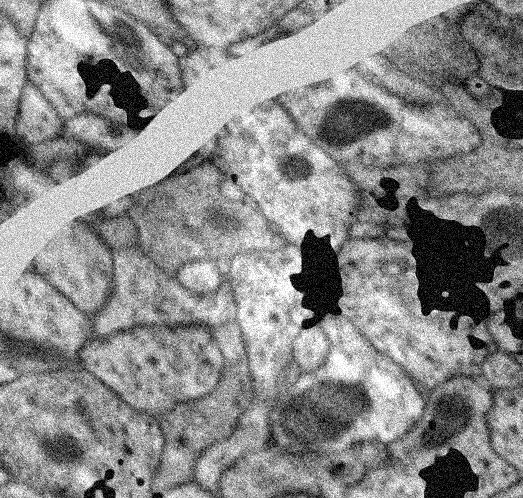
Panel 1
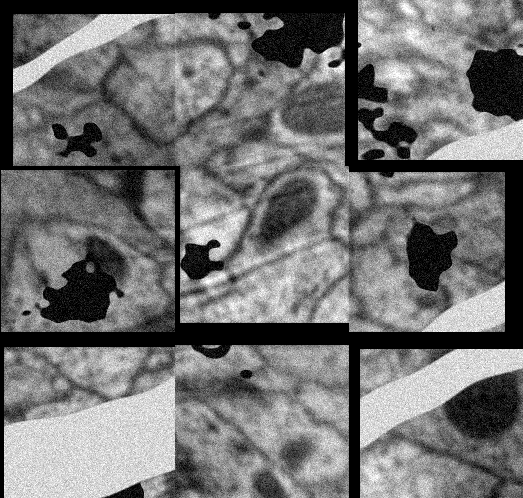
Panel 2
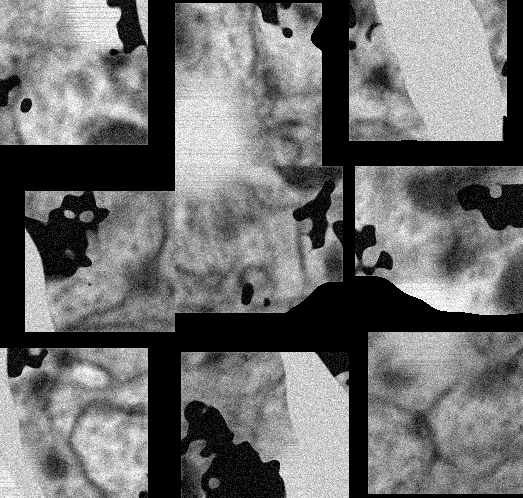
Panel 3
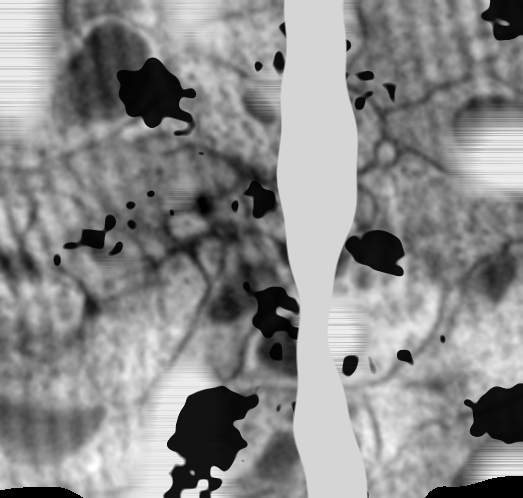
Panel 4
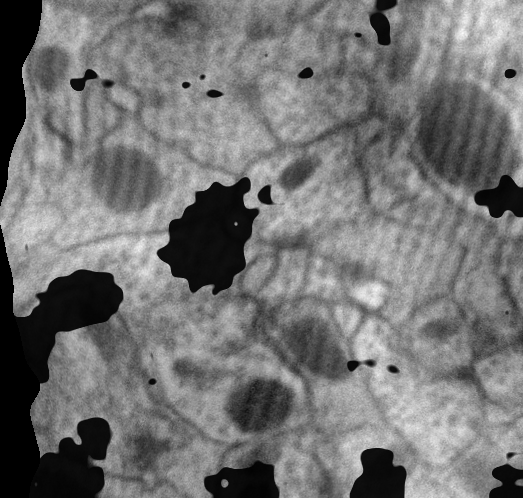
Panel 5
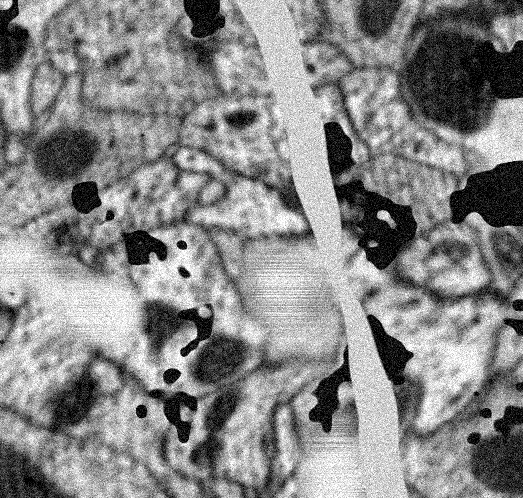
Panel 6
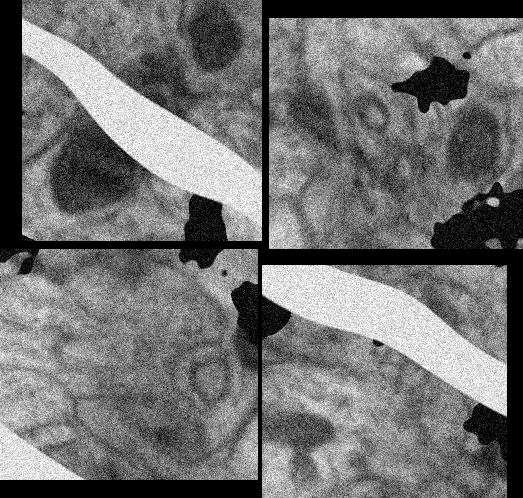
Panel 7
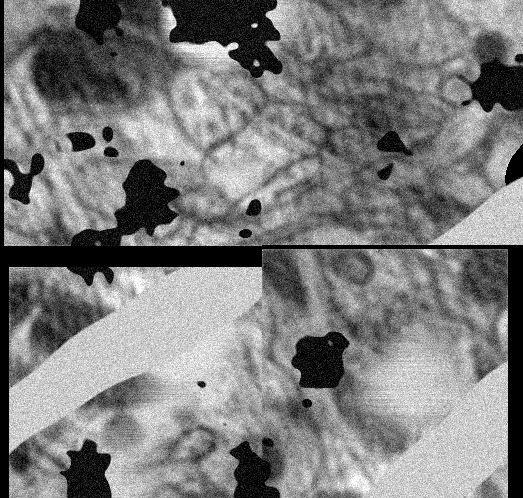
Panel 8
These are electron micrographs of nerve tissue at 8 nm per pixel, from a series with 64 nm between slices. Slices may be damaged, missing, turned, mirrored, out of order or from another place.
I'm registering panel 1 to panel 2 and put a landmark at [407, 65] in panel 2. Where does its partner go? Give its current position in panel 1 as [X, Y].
[476, 131]

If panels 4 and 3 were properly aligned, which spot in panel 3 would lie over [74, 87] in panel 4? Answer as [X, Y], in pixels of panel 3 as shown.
[200, 39]

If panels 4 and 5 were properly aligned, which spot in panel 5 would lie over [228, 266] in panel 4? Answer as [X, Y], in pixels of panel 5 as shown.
[331, 329]

